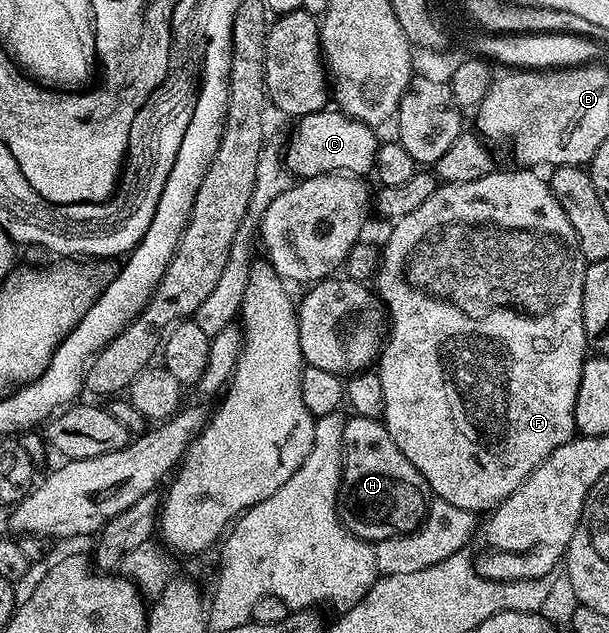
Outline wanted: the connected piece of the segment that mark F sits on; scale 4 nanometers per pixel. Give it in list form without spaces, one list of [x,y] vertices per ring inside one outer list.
[[[491,170],[463,184],[443,183],[435,187],[424,206],[412,210],[412,214],[400,218],[391,227],[394,229],[382,252],[380,248],[380,263],[376,268],[376,292],[388,313],[388,335],[376,361],[380,386],[384,390],[382,414],[388,434],[404,458],[408,458],[408,462],[412,462],[412,466],[416,466],[416,470],[425,478],[427,489],[435,497],[475,514],[485,513],[508,498],[530,477],[532,470],[536,470],[536,466],[540,466],[540,462],[552,454],[552,450],[575,439],[576,398],[580,390],[582,367],[588,359],[582,313],[587,261],[578,249],[574,227],[545,175],[537,176],[539,173],[534,170],[514,171],[518,172]]]

